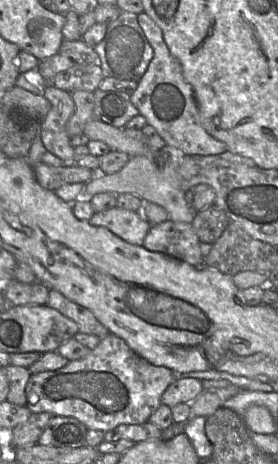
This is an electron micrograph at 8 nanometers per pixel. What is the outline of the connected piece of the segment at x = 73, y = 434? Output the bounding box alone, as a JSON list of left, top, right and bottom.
[38,416,88,447]

